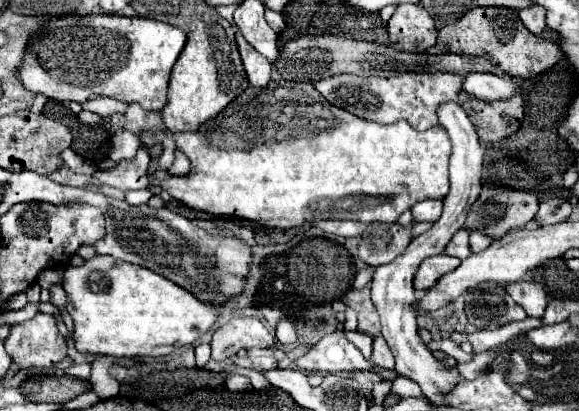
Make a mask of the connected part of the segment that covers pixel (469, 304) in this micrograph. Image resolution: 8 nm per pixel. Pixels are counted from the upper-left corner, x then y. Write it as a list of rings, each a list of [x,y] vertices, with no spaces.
[[[481,286],[469,290],[465,294],[465,314],[467,320],[479,330],[495,330],[527,316],[525,310],[503,290],[503,286]]]

